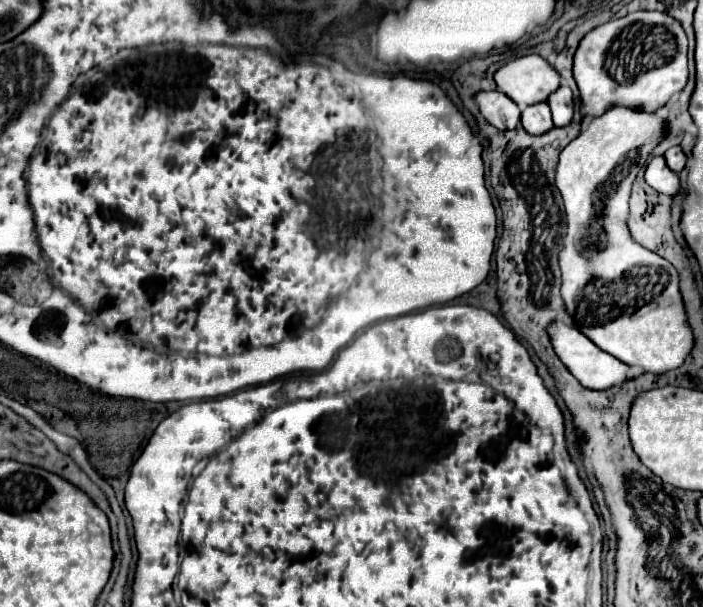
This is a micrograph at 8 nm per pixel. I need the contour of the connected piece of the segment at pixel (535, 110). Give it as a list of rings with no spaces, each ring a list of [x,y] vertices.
[[[537,103],[531,107],[525,107],[521,111],[521,125],[529,135],[545,135],[551,131],[553,121],[551,121],[551,111],[547,103]]]

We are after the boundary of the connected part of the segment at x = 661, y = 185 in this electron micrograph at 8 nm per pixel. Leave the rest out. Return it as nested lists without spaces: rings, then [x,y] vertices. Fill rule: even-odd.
[[[663,157],[651,159],[645,171],[645,181],[659,193],[665,193],[669,197],[681,193],[681,179],[675,171],[671,171]]]

